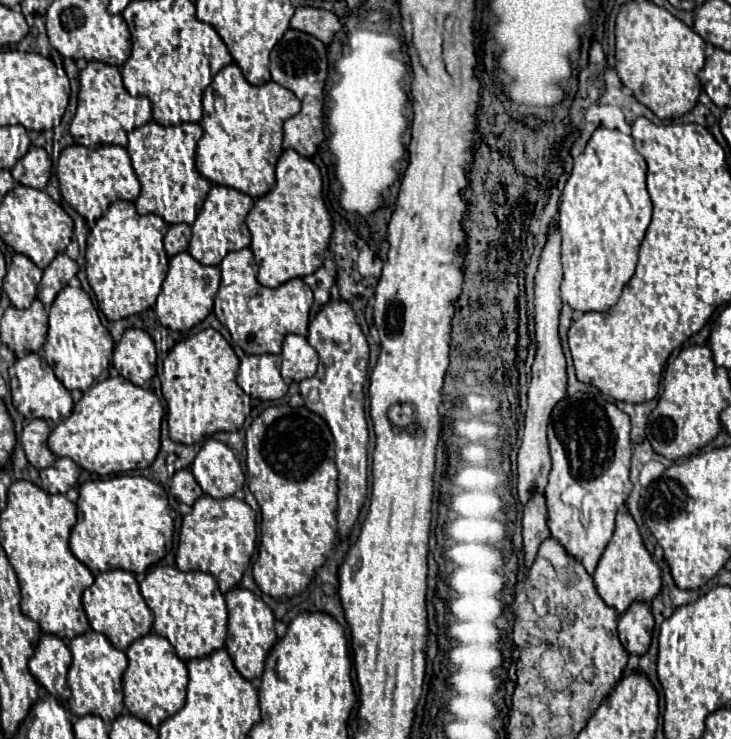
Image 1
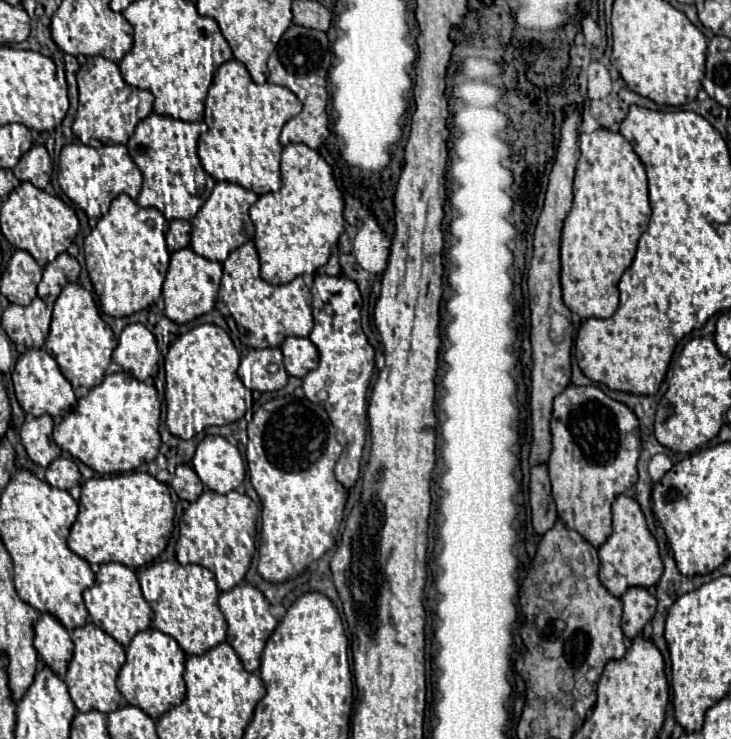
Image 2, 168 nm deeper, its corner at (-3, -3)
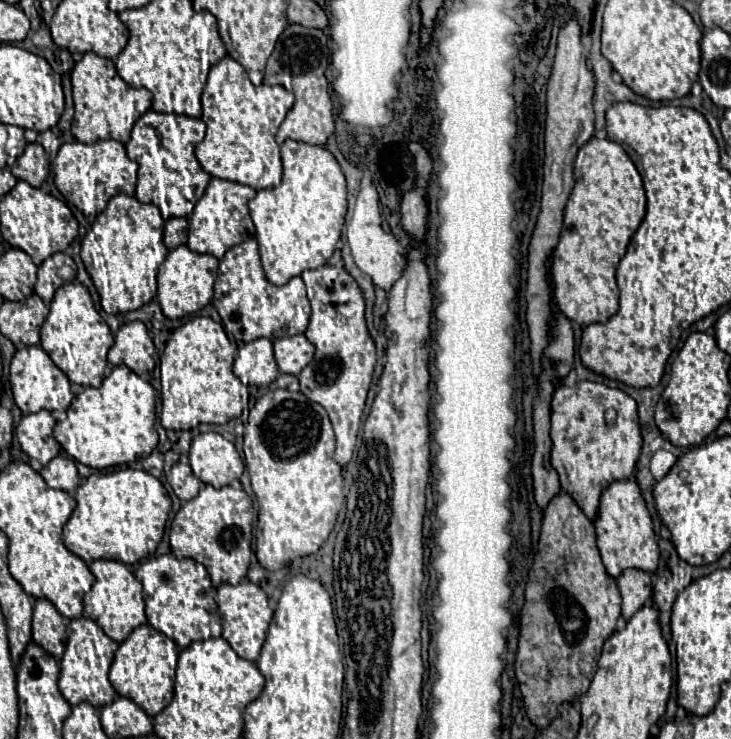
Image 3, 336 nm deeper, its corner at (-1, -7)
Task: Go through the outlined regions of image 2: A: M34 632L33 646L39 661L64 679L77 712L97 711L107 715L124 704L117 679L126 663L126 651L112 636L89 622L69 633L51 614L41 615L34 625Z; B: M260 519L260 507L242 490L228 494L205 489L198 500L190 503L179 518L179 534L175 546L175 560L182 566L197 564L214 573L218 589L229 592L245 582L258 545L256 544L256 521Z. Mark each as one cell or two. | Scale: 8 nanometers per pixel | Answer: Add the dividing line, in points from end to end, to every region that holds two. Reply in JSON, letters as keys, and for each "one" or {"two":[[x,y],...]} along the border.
{"A":{"two":[[71,633],[70,639],[73,645],[73,654],[67,664],[64,677]]},"B":"one"}

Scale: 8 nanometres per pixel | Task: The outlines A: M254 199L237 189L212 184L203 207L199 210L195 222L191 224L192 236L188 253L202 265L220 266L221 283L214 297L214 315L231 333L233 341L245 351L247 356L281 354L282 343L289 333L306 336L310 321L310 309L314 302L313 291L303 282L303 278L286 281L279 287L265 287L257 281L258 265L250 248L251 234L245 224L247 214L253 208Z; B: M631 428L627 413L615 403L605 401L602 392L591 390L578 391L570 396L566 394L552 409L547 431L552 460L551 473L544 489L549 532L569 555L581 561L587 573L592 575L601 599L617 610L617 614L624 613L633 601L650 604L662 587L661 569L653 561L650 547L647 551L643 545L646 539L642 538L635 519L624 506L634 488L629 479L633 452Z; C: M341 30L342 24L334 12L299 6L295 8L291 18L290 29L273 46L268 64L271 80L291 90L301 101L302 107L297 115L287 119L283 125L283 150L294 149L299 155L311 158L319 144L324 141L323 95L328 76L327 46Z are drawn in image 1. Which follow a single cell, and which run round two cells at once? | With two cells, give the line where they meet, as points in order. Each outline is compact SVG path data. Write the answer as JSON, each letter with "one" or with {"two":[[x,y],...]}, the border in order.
{"A":{"two":[[249,247],[245,246],[231,250],[220,261],[220,265]]},"B":{"two":[[624,507],[615,516],[612,535],[600,554],[592,576]]},"C":{"two":[[290,28],[308,32],[316,36],[326,46]]}}

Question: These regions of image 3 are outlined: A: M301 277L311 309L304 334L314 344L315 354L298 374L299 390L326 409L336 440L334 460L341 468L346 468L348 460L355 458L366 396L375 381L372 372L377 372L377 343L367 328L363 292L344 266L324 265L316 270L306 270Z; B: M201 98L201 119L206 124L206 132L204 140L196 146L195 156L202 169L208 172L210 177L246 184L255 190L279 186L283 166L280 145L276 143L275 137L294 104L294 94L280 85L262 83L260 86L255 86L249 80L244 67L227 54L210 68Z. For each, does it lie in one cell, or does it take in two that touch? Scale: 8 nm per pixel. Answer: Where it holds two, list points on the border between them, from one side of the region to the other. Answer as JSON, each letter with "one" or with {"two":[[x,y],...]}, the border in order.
{"A":"one","B":"one"}

